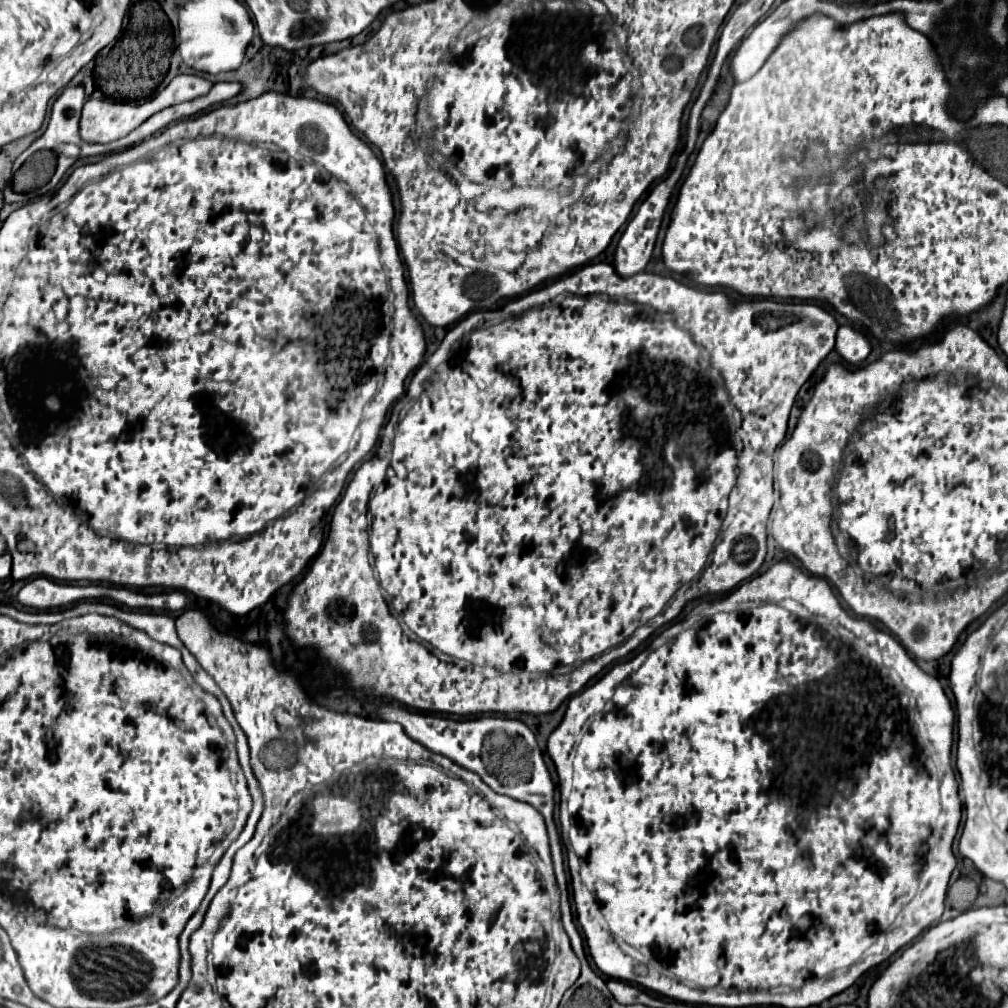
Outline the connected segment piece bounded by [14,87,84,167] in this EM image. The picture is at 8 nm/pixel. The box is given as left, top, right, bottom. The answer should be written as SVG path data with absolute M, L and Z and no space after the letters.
M66 87L54 101L46 131L14 161L14 167L22 165L28 157L42 149L54 149L58 143L80 143L78 119L84 103L82 87Z

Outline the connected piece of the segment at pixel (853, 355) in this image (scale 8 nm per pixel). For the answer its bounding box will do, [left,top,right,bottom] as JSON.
[834,325,870,365]

